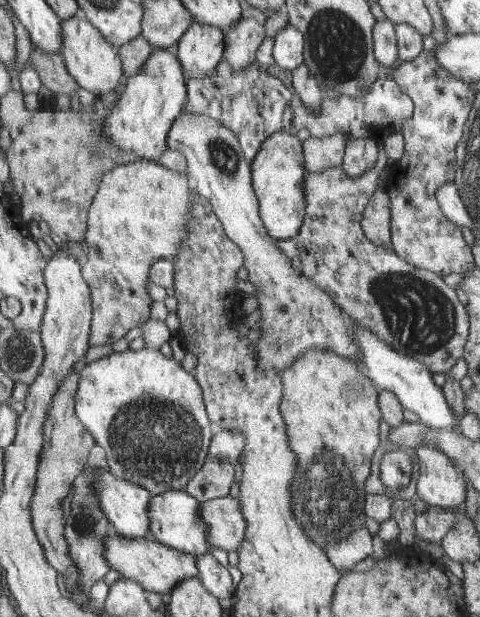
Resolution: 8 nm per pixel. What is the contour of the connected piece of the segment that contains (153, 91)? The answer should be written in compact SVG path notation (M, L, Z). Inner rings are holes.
M157 47L140 73L127 80L116 106L112 106L104 122L104 137L108 137L120 149L136 153L140 159L158 160L169 148L168 134L184 104L187 104L187 98L187 76L177 53Z

